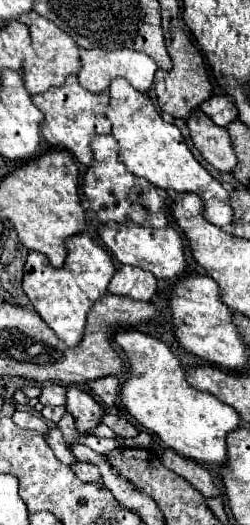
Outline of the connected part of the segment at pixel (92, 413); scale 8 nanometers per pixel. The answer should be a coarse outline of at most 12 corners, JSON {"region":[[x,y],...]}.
{"region":[[67,389],[65,409],[87,435],[103,415],[87,391]]}

